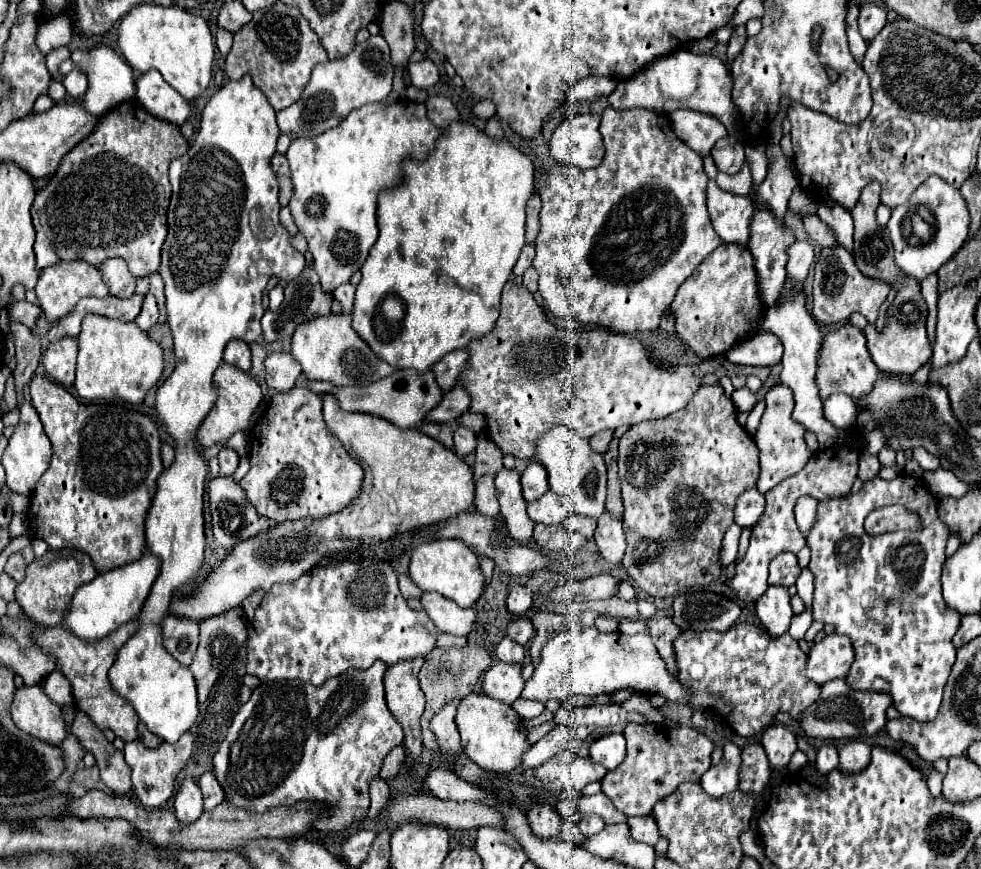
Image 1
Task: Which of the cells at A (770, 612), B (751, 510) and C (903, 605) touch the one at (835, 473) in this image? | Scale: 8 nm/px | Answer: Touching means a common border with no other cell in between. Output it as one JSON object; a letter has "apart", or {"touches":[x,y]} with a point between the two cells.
{"A":{"touches":[761,594]},"B":{"touches":[763,512]},"C":{"touches":[834,497]}}

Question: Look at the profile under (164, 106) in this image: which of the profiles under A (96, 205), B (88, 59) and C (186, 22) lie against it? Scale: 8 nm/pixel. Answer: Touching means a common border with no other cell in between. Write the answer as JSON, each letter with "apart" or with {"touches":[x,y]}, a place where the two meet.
{"A":{"touches":[155,114]},"B":{"touches":[135,86]},"C":{"touches":[166,82]}}

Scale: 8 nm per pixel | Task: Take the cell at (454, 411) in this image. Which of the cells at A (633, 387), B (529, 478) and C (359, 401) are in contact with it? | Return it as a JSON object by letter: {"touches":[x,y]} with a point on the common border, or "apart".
{"A":{"touches":[468,392]},"B":"apart","C":{"touches":[435,406]}}

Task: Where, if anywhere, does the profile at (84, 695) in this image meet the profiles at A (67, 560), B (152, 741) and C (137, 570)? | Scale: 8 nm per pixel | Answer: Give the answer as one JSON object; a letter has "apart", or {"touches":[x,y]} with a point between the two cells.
{"A":{"touches":[47,626]},"B":{"touches":[136,730]},"C":{"touches":[96,641]}}

